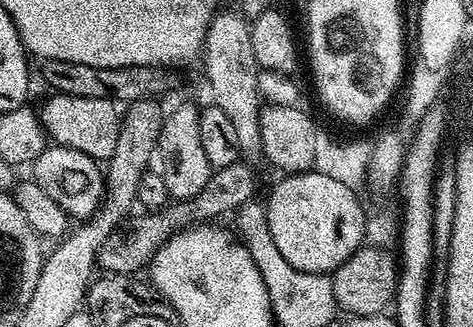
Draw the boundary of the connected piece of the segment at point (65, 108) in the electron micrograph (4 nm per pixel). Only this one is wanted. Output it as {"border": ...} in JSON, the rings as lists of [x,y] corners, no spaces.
{"border":[[[63,92],[49,94],[49,97],[45,100],[45,105],[39,108],[39,115],[41,125],[45,128],[45,135],[54,145],[79,150],[98,162],[107,162],[115,152],[115,146],[118,145],[122,113],[119,111],[118,105],[109,98],[75,97]]]}

